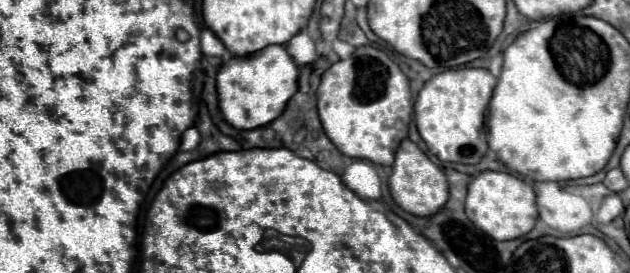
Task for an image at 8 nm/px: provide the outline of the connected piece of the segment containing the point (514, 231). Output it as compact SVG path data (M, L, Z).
M481 171L467 187L465 213L469 221L497 241L509 241L527 235L537 221L535 191L523 179L503 171Z

